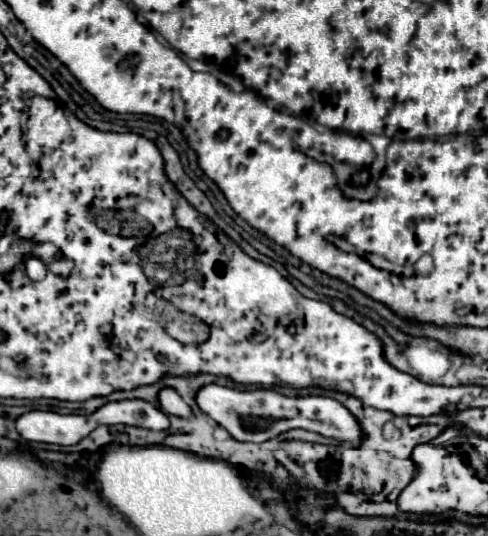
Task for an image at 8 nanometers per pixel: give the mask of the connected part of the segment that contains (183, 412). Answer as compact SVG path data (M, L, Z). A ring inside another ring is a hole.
M164 388L158 396L160 406L166 414L174 414L180 418L192 418L192 408L172 390L172 388Z

